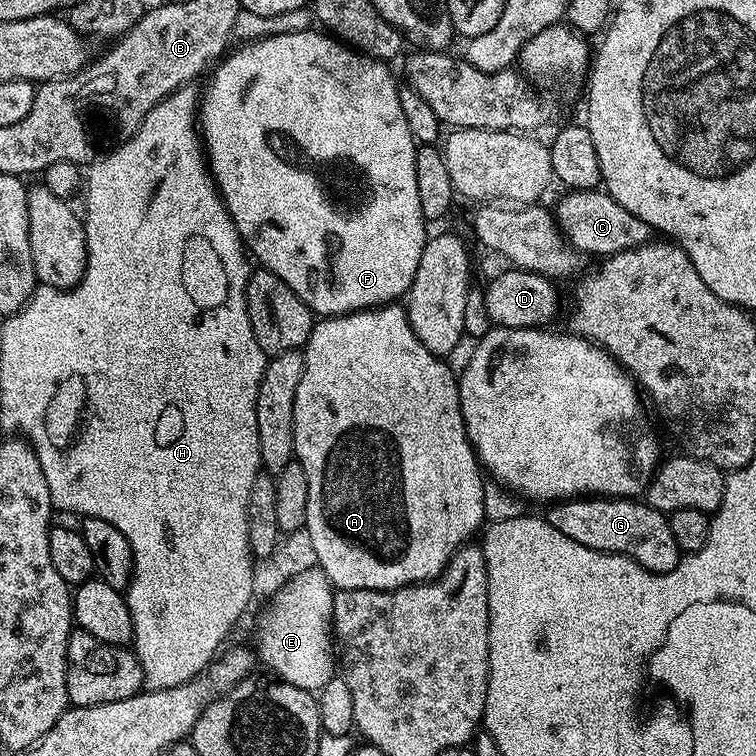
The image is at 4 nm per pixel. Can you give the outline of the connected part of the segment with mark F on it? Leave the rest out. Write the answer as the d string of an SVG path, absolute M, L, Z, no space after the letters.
M309 30L309 31L306 31L306 32L283 32L283 33L282 33L282 34L278 34L278 35L277 35L277 36L266 36L266 37L263 37L263 38L256 38L256 39L253 39L253 40L252 40L252 41L251 41L251 42L244 42L244 43L241 43L241 44L244 44L244 45L242 45L242 46L241 46L241 48L240 48L240 49L238 49L238 50L237 50L237 52L232 52L232 51L229 51L229 52L228 52L228 53L227 53L227 55L225 55L225 56L224 56L224 57L223 57L223 59L221 59L221 60L220 60L220 61L219 61L219 63L217 63L217 64L216 64L216 65L215 65L215 68L216 68L216 67L217 67L217 68L216 68L216 73L214 73L214 74L213 74L213 76L212 76L212 81L210 81L210 82L209 82L209 84L208 84L208 89L206 89L206 90L205 90L205 92L204 92L204 96L203 96L203 92L202 92L202 99L201 99L201 100L200 100L200 101L199 101L199 104L198 104L198 128L199 128L199 131L200 131L200 132L201 132L201 133L202 133L202 148L203 148L203 151L204 151L204 152L205 152L205 153L206 153L206 167L207 167L207 169L208 169L208 171L209 171L209 173L210 173L210 175L211 175L211 177L212 177L212 179L213 179L213 180L215 180L215 181L216 181L216 189L218 189L218 191L220 191L220 197L222 197L222 198L223 198L223 199L224 199L224 205L225 205L225 206L226 206L226 210L227 210L227 211L228 211L228 213L229 213L229 214L230 214L230 218L231 218L231 219L232 219L232 221L233 221L233 222L234 222L234 226L235 226L235 227L236 227L236 229L237 229L237 230L238 230L238 234L239 234L239 235L240 235L240 239L241 239L241 240L243 240L243 242L244 242L244 247L245 247L245 249L247 249L247 251L248 251L248 252L249 252L249 253L251 253L251 255L252 255L252 256L253 256L253 257L254 257L254 260L255 260L255 256L254 256L254 255L256 255L256 260L257 260L257 261L256 261L256 260L255 260L255 263L256 263L256 264L257 264L257 265L259 265L259 267L261 267L261 268L269 268L269 270L270 270L270 271L272 271L272 272L273 272L273 273L274 273L274 274L278 274L278 278L282 278L282 282L286 282L286 286L290 286L290 290L294 290L294 294L298 294L298 298L302 298L302 302L306 302L306 306L307 306L307 307L308 307L308 308L310 308L310 309L312 309L312 311L313 311L313 313L315 313L315 315L316 315L316 316L317 316L317 317L320 317L320 318L327 318L327 317L329 317L329 316L346 316L346 315L348 315L348 313L350 313L350 312L363 312L363 311L364 311L364 309L366 309L366 308L374 308L374 307L377 307L377 306L379 306L379 305L381 305L381 304L390 304L390 303L393 303L393 302L396 302L396 301L399 301L399 300L400 300L400 299L401 299L401 297L403 297L403 296L404 296L404 295L405 295L405 293L407 293L407 291L408 291L408 288L409 288L409 287L410 287L410 286L411 286L411 284L412 284L412 283L413 283L413 282L414 282L414 278L415 278L415 277L416 277L416 271L417 271L417 270L418 270L418 258L422 258L422 250L423 250L423 249L424 249L424 245L425 245L425 243L426 243L426 235L425 235L425 236L424 236L424 227L426 227L426 221L425 221L425 218L424 218L424 215L423 215L423 214L422 214L422 204L421 204L421 203L420 203L420 202L418 202L418 178L417 178L417 177L416 177L416 171L415 171L415 170L414 170L414 162L415 162L415 161L416 161L416 150L417 150L417 147L418 147L418 145L417 145L417 143L416 143L416 141L415 141L415 140L413 140L413 139L412 139L412 135L411 135L411 134L410 134L410 126L406 126L406 114L402 114L402 102L401 102L401 101L400 101L400 88L399 88L399 87L398 87L398 83L397 83L397 84L396 84L396 80L395 80L395 78L394 78L394 77L392 77L392 72L391 72L391 70L390 70L390 69L388 69L388 68L391 68L391 67L389 67L389 65L388 65L388 64L387 64L387 63L385 63L385 61L382 61L382 60L374 60L374 59L372 59L372 57L370 57L370 56L365 56L365 55L363 55L363 54L361 54L361 53L359 53L359 52L357 52L357 51L355 51L355 50L353 50L353 49L352 49L352 48L351 48L351 47L349 47L349 45L347 45L347 44L345 44L345 43L343 43L343 42L341 42L341 41L339 41L339 40L337 40L337 39L335 39L335 38L333 38L333 37L332 37L332 36L331 36L331 35L328 35L328 34L325 34L325 33L324 33L324 32L323 32L323 31L320 31L320 30Z

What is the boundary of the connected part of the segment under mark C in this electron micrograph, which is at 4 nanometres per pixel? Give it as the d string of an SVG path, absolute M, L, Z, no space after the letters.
M593 190L590 192L569 191L568 196L560 200L560 205L554 208L554 217L564 235L564 239L581 254L593 252L596 258L607 258L613 256L616 252L625 252L627 248L636 248L640 244L649 243L650 229L646 222L642 222L630 210L626 210L615 200L613 196L608 195L603 190Z

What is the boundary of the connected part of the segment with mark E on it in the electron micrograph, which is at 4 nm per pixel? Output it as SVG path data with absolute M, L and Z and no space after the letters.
M319 566L312 569L303 570L302 573L298 574L296 577L292 577L288 580L283 587L280 588L278 593L274 597L274 603L276 605L272 608L272 613L268 616L268 621L264 624L264 633L260 636L260 656L264 659L264 664L268 668L273 668L275 675L279 679L284 680L290 686L298 686L302 690L311 692L313 694L319 693L322 686L326 686L326 682L330 682L333 676L337 675L338 672L338 656L334 651L334 625L332 622L332 598L334 595L334 586L328 580L328 576L321 570Z

